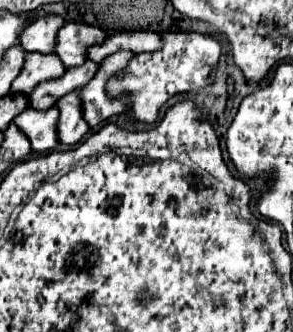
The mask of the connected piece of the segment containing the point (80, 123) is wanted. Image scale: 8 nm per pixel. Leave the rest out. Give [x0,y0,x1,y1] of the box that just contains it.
[57,89,89,145]

